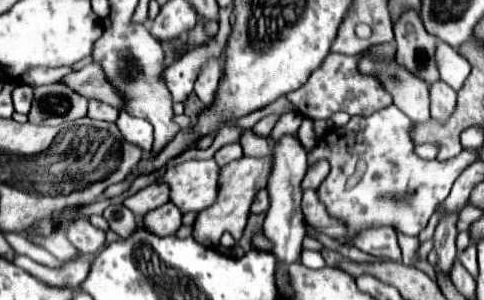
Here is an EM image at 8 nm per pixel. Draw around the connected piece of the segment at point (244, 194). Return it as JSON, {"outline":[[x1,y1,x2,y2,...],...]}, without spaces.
{"outline":[[272,153,266,155,266,157,246,157,244,155,242,159,224,165,222,167,222,193,218,195,218,201,214,205,210,205,210,209,204,209,204,211,198,213,198,219,194,223,194,239,202,245,218,247,218,241,220,241,222,233,228,231,236,241,236,245,232,247,232,257,242,257,246,251,240,247,238,241,244,233,254,195,258,195,258,191,268,187,272,165,274,165]]}

